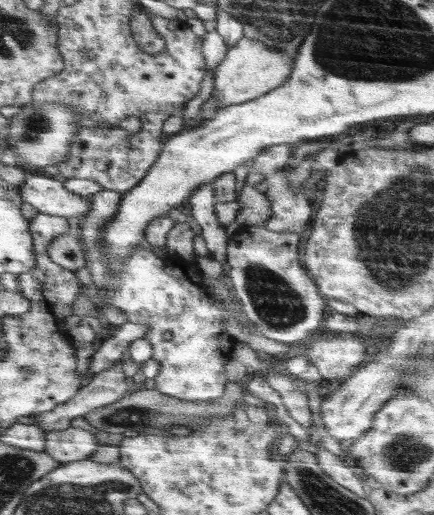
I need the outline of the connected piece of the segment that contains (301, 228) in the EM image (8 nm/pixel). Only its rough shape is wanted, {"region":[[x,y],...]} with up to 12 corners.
{"region":[[285,168],[264,178],[272,232],[304,238],[312,209]]}

